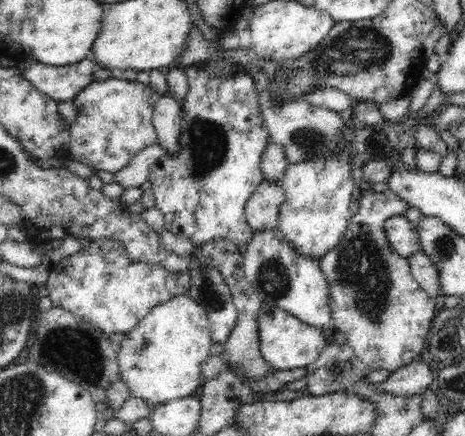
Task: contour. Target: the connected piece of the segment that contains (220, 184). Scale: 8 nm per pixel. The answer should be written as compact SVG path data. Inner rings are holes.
M218 56L196 62L185 72L189 88L183 101L178 153L174 157L164 154L149 167L148 181L151 182L154 201L163 212L162 228L175 236L187 237L195 247L219 238L245 245L255 232L246 222L244 208L249 196L264 181L260 160L269 143L254 80L241 63Z

